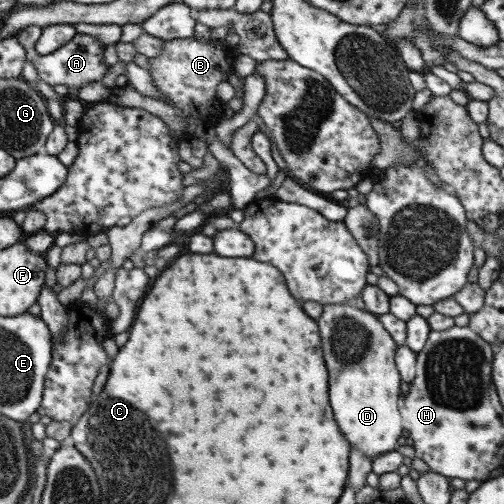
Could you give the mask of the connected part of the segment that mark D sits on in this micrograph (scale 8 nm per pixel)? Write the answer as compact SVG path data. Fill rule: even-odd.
M354 304L324 305L324 312L318 320L324 360L330 374L330 404L334 410L334 418L346 436L346 440L360 448L373 460L388 451L396 451L398 438L406 427L403 424L399 405L402 401L400 392L400 373L395 363L397 344L391 334L384 328L377 315L362 310Z

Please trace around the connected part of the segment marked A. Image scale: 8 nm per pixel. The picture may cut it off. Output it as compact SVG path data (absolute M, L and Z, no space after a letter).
M29 26L22 29L17 34L20 44L24 47L27 54L27 61L34 65L38 71L40 80L44 80L50 86L58 86L64 84L68 88L72 88L72 92L81 86L86 86L91 82L101 81L108 74L109 66L104 61L105 46L97 41L97 38L84 33L76 33L76 36L63 44L60 48L54 50L50 54L40 55L35 49L35 44L39 39L40 28L38 26Z

